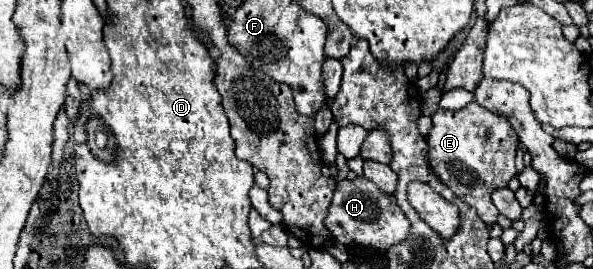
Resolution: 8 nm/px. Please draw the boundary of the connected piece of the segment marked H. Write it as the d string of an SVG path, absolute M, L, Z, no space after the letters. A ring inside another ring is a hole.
M357 176L355 180L337 182L333 192L333 202L325 218L325 226L333 234L333 238L345 246L361 244L361 246L373 246L379 250L397 246L397 242L405 242L405 238L409 238L411 234L409 218L397 206L395 196L385 194L373 182L361 176Z

